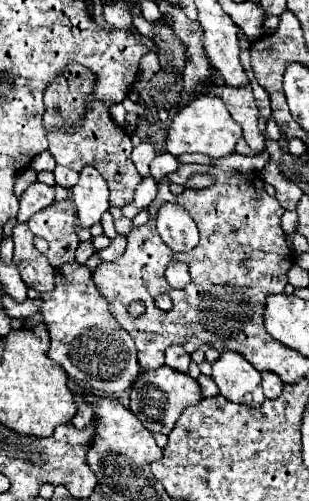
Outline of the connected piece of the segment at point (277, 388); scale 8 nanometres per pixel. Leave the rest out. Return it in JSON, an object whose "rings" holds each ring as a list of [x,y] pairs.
{"rings":[[[262,372],[262,388],[266,398],[278,398],[282,394],[282,380],[272,372]]]}

